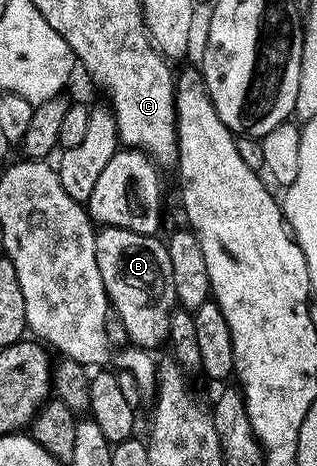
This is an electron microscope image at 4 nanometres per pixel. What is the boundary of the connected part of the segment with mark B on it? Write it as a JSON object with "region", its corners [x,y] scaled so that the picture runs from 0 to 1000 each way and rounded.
{"region":[[[338,483],[312,489],[297,502],[297,519],[303,521],[303,573],[315,573],[315,599],[328,607],[328,624],[344,661],[366,674],[379,676],[391,704],[407,723],[407,738],[432,740],[438,749],[495,751],[495,740],[521,742],[536,719],[536,687],[549,674],[549,665],[562,655],[555,642],[555,616],[543,616],[543,556],[530,556],[530,539],[524,536],[524,517],[470,500],[432,500],[413,491],[382,491],[379,487],[353,487]]]}

